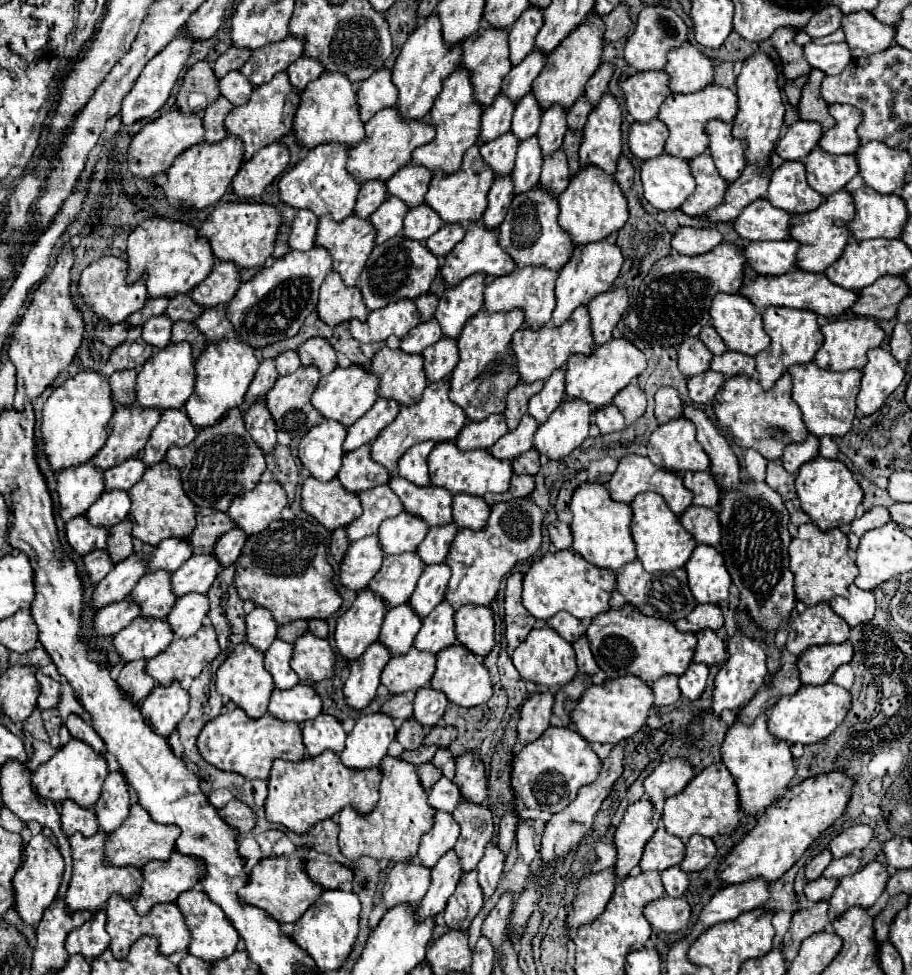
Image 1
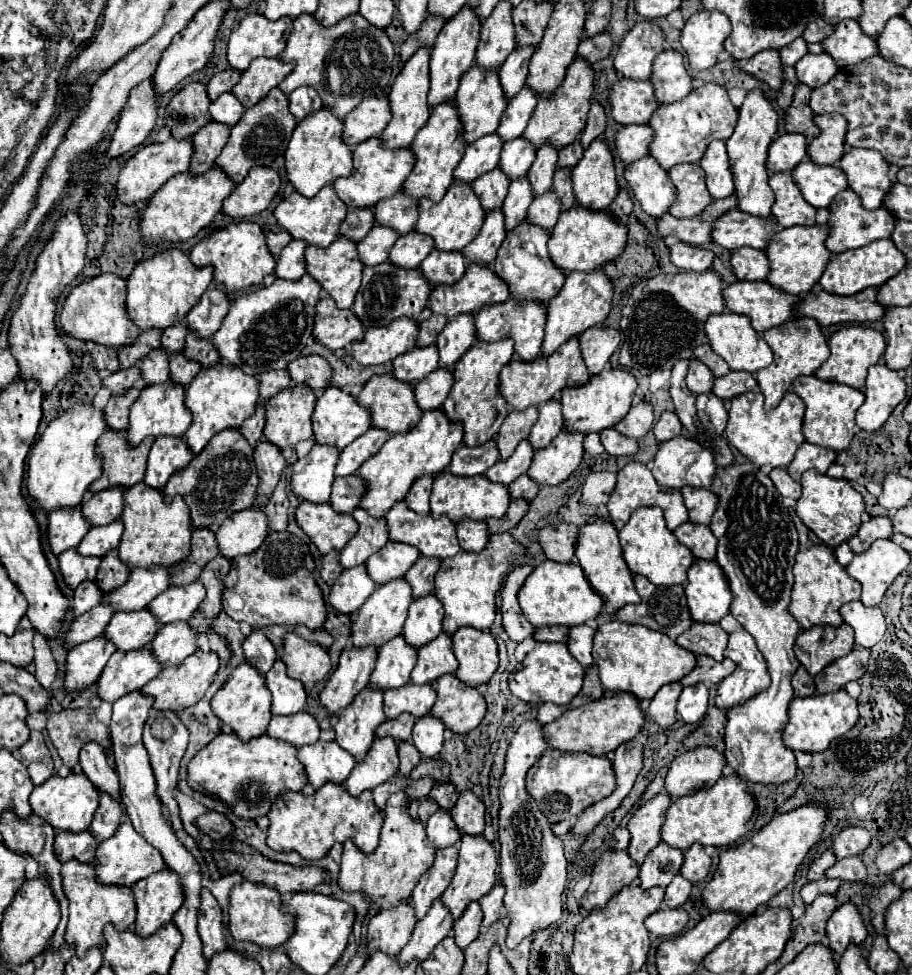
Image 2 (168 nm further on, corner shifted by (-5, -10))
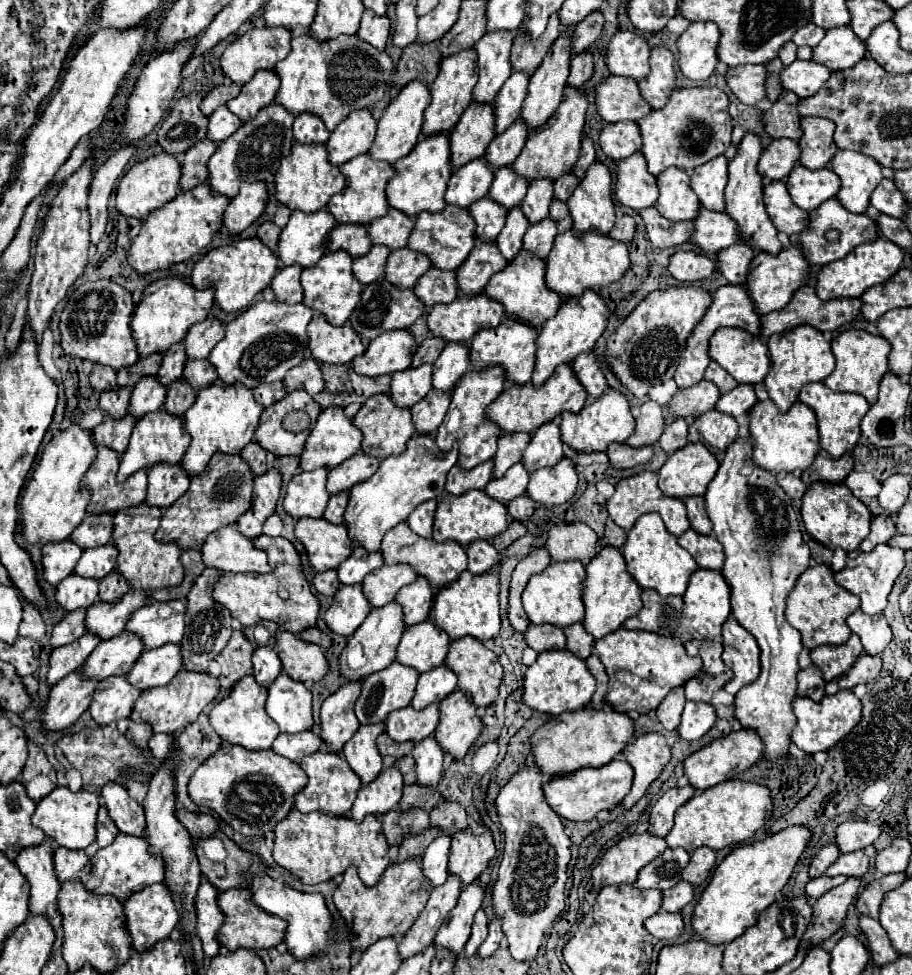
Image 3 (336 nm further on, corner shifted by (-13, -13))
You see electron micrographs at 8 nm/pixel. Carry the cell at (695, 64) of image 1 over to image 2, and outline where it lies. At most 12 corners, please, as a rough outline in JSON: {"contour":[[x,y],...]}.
{"contour":[[663,50],[649,82],[661,104],[693,92],[685,60]]}

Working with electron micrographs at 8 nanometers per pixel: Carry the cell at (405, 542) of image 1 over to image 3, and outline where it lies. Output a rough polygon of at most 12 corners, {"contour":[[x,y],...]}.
{"contour":[[407,563],[383,565],[363,579],[373,607],[395,599],[417,575]]}

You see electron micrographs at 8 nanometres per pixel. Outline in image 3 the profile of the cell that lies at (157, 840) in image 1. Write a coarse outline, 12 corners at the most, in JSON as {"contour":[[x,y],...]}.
{"contour":[[119,833],[91,857],[87,889],[125,901],[163,881],[147,839]]}

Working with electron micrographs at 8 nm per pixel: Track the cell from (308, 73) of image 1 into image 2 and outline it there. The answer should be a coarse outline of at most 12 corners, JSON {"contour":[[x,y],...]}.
{"contour":[[309,86],[289,94],[289,110],[297,122],[323,108]]}

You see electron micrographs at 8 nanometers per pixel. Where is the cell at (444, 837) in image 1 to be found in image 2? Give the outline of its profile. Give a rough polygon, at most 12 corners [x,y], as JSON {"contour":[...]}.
{"contour":[[457,846],[435,854],[411,900],[421,920],[447,890],[457,868]]}

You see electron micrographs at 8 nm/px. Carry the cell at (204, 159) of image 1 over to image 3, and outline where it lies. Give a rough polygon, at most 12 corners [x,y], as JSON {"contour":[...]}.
{"contour":[[203,183],[153,211],[131,241],[139,273],[205,249],[231,199]]}

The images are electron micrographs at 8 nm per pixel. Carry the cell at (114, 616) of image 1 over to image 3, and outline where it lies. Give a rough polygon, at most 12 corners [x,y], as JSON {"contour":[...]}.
{"contour":[[73,671],[55,683],[47,731],[73,725],[91,705],[97,679]]}

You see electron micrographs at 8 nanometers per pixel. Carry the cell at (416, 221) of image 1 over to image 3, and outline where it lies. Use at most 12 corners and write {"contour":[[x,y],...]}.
{"contour":[[391,251],[385,267],[389,283],[413,289],[431,267],[415,251]]}

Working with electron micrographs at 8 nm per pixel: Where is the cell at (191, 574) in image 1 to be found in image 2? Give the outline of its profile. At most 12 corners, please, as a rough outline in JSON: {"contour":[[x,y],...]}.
{"contour":[[199,582],[167,588],[147,604],[157,624],[187,620],[199,608]]}

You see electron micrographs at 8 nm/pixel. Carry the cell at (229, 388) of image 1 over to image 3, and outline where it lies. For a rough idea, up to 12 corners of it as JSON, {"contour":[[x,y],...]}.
{"contour":[[215,381],[185,411],[181,465],[205,471],[213,453],[241,453],[263,405],[241,383]]}

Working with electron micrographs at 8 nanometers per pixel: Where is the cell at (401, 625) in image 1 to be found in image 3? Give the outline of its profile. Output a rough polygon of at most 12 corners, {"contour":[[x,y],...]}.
{"contour":[[399,661],[367,675],[355,705],[359,723],[407,707],[419,673]]}

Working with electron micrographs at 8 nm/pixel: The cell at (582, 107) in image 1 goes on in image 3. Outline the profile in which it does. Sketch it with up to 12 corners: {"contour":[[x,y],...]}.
{"contour":[[573,171],[555,181],[555,197],[567,201],[579,185]]}

